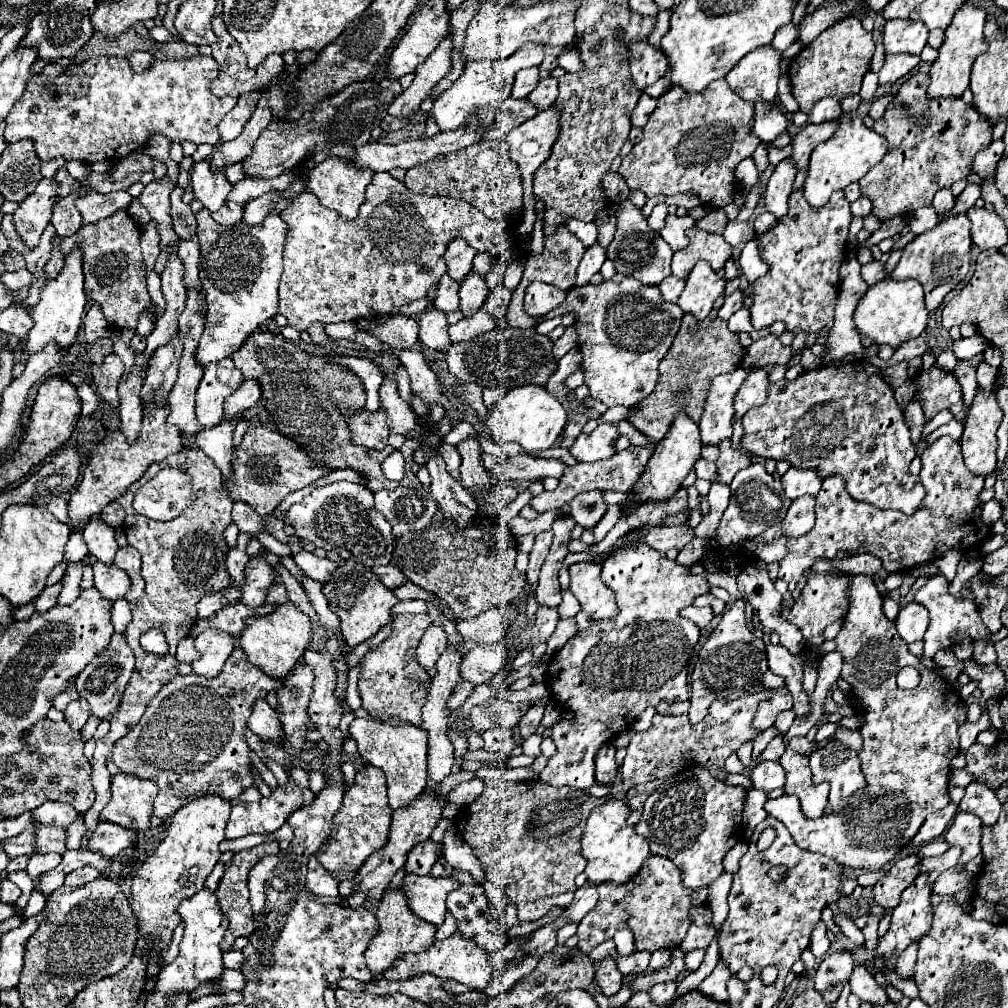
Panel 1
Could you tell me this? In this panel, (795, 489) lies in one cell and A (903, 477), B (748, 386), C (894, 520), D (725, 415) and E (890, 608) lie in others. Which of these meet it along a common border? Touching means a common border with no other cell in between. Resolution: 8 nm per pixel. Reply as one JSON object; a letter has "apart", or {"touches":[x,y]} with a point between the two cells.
{"A":{"touches":[807,469]},"B":"apart","C":{"touches":[820,487]},"D":"apart","E":"apart"}

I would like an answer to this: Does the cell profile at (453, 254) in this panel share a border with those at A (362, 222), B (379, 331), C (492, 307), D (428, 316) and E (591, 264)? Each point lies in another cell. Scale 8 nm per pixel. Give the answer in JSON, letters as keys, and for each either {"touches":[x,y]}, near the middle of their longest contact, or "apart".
{"A":{"touches":[447,247]},"B":"apart","C":"apart","D":"apart","E":"apart"}

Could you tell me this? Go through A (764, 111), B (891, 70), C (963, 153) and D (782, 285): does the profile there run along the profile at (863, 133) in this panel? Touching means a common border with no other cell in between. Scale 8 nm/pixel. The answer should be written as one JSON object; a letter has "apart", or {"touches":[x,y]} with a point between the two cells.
{"A":"apart","B":"apart","C":{"touches":[882,158]},"D":{"touches":[820,206]}}

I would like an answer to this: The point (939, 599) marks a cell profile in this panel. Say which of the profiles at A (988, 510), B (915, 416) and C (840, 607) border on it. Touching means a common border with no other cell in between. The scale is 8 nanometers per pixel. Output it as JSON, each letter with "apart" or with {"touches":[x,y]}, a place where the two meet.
{"A":"apart","B":"apart","C":"apart"}

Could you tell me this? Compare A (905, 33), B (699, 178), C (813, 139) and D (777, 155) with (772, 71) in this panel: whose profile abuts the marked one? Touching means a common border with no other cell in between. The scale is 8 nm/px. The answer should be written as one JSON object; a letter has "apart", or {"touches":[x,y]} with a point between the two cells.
{"A":"apart","B":{"touches":[736,92]},"C":"apart","D":"apart"}

